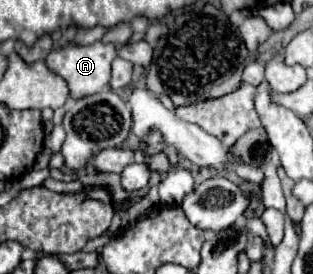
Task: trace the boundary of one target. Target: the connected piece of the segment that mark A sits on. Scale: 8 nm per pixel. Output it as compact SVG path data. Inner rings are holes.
M67 42L65 46L51 50L47 56L47 66L53 72L59 72L71 90L71 98L79 98L79 96L87 96L87 94L95 94L101 92L111 78L111 62L117 56L115 44L103 44L103 42L93 42L87 46L75 44L75 42Z

